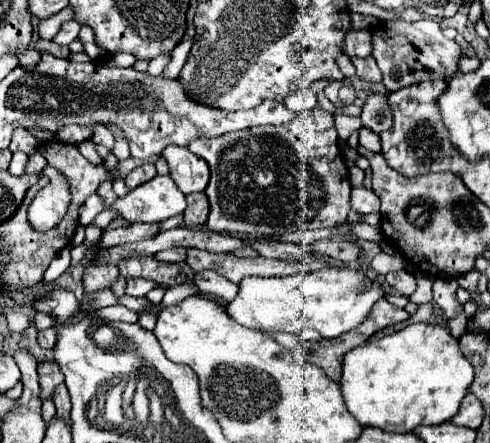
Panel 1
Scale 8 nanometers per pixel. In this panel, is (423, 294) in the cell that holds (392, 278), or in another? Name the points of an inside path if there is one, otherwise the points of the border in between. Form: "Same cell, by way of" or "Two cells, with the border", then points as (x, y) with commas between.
Two cells, with the border (409, 297), (411, 297), (411, 295), (413, 295), (413, 293), (415, 293), (415, 291), (417, 290), (418, 277)

